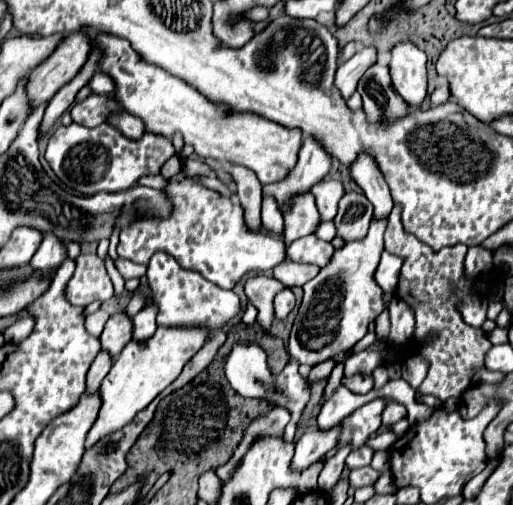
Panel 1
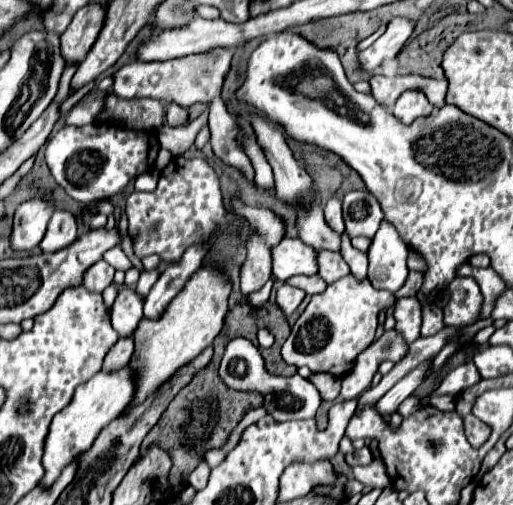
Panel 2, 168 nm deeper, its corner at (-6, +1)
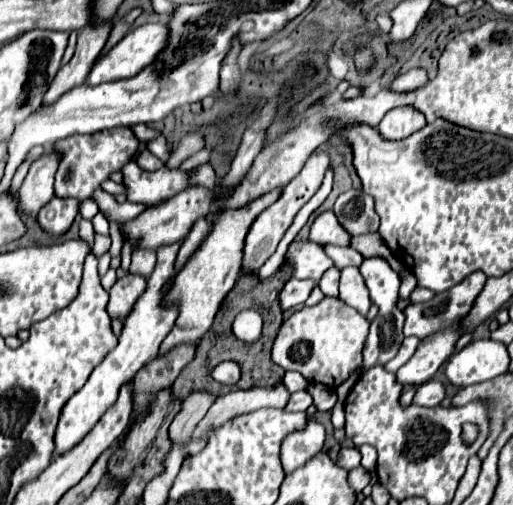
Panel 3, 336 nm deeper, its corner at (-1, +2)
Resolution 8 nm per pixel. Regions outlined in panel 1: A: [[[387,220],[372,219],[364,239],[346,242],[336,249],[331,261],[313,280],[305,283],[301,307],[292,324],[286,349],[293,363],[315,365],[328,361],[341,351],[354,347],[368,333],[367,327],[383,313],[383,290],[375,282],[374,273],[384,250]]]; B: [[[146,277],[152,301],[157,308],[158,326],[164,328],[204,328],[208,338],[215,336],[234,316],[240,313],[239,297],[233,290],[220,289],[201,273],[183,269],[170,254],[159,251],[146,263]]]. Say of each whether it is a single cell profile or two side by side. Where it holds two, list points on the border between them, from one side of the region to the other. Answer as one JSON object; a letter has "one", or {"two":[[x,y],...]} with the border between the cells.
{"A":"one","B":"one"}

